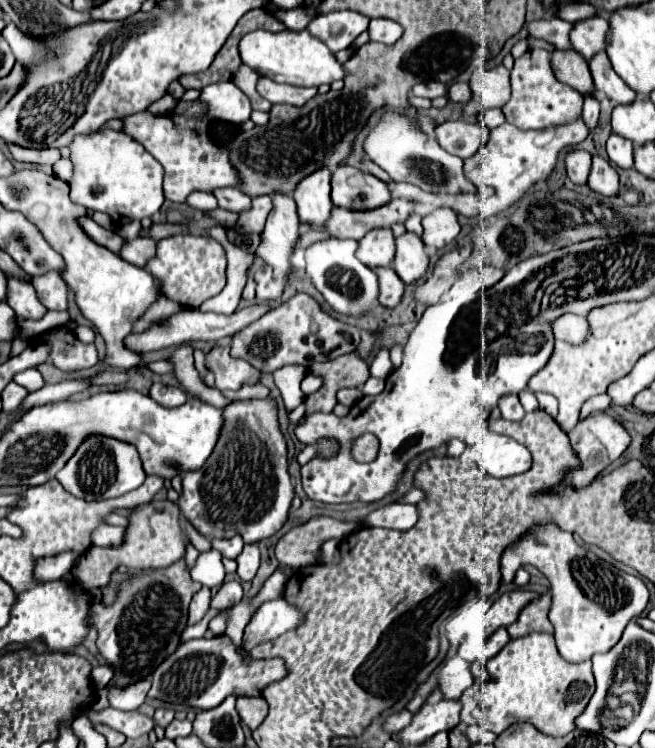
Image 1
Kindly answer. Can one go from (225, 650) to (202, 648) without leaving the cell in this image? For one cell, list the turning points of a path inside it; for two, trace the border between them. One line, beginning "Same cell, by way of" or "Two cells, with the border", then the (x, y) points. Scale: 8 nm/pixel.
Same cell, by way of (219, 646)

